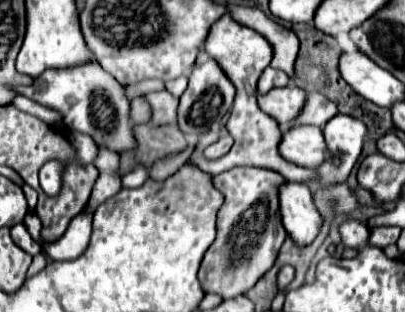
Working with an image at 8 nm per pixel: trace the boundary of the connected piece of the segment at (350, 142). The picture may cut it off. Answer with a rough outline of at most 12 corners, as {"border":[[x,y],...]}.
{"border":[[339,113],[325,125],[325,141],[341,167],[317,169],[321,187],[341,183],[361,155],[367,125]]}

